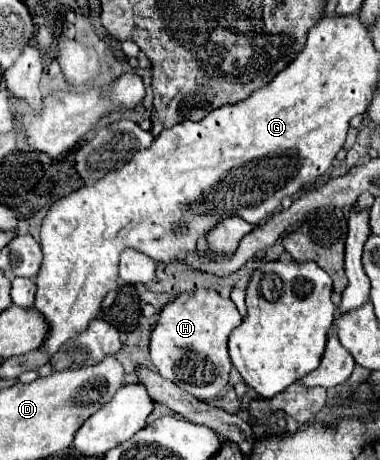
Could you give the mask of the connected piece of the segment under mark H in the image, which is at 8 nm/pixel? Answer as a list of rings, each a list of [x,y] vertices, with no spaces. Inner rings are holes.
[[[196,289],[190,293],[180,293],[160,311],[158,325],[152,331],[152,339],[150,339],[150,359],[158,369],[158,373],[170,379],[174,385],[178,385],[182,391],[190,393],[198,401],[214,399],[228,383],[228,373],[232,369],[232,361],[228,357],[228,335],[234,327],[240,325],[240,321],[242,317],[236,305],[232,303],[232,299],[222,297],[214,289]]]

